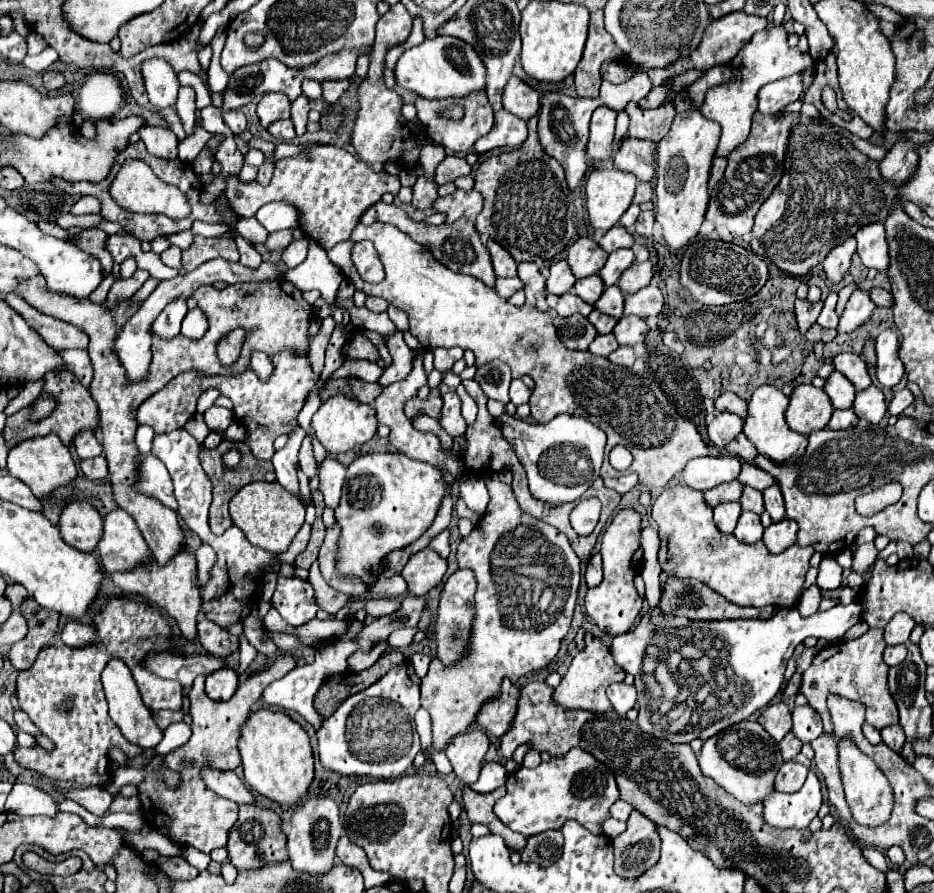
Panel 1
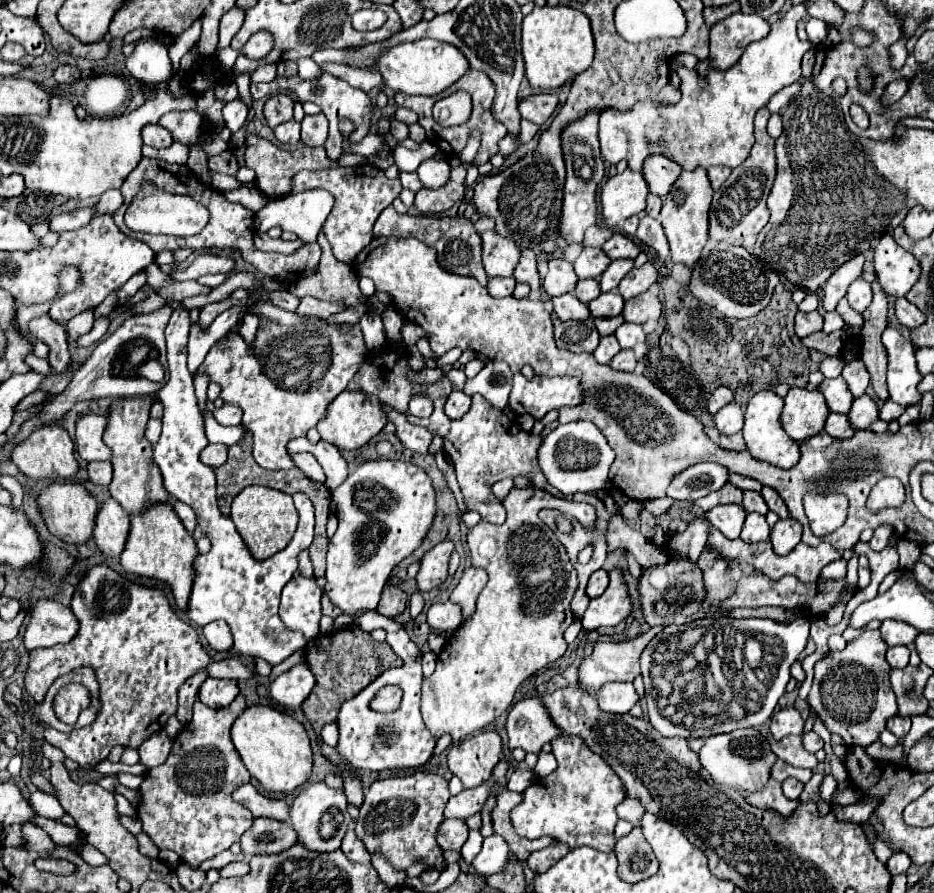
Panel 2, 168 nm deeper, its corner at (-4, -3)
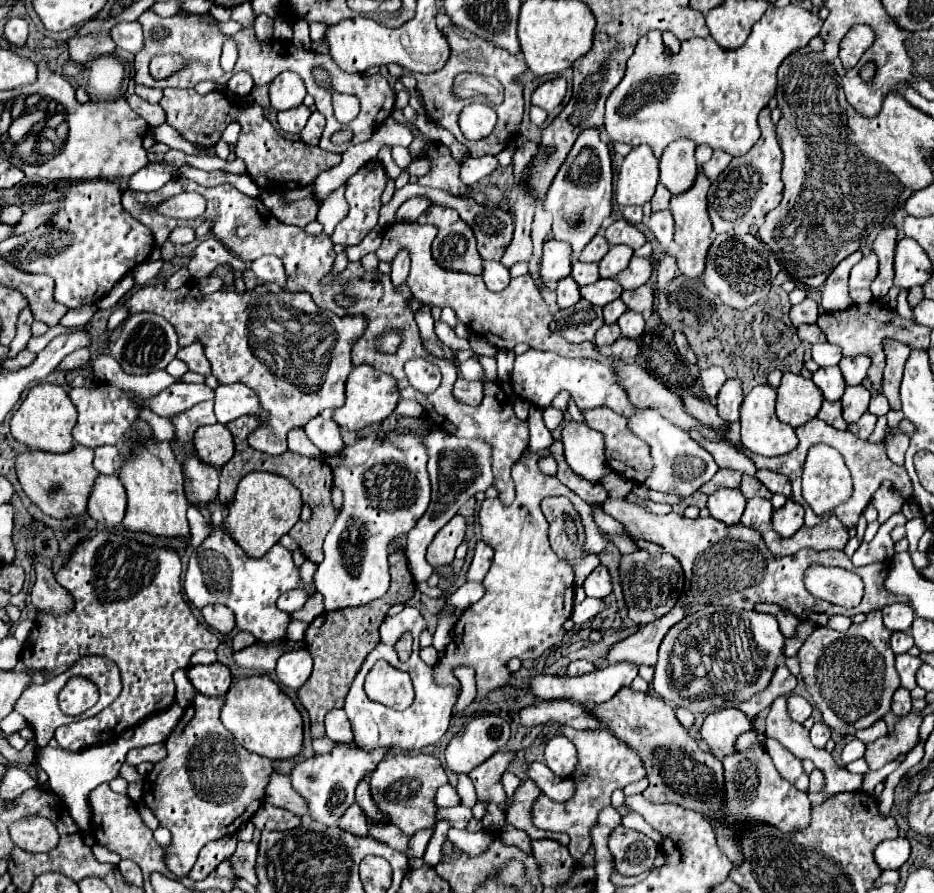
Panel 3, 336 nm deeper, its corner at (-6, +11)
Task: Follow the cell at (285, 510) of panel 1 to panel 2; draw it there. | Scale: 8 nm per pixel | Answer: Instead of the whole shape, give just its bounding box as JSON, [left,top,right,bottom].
[230,485,298,559]

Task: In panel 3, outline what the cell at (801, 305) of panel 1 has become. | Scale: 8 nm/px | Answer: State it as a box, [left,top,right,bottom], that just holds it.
[790,297,818,327]

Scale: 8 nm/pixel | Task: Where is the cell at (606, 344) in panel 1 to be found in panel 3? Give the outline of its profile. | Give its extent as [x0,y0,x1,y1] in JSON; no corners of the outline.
[596,323,620,349]

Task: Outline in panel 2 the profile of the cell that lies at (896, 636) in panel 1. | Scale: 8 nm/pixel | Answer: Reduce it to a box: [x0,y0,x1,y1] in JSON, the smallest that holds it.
[880,621,918,647]

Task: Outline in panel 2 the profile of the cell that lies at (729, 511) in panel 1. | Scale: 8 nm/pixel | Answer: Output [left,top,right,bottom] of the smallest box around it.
[706,505,746,539]

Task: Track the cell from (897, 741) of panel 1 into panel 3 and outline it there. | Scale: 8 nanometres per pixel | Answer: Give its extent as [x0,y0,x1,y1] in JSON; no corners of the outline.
[892,687,912,717]

